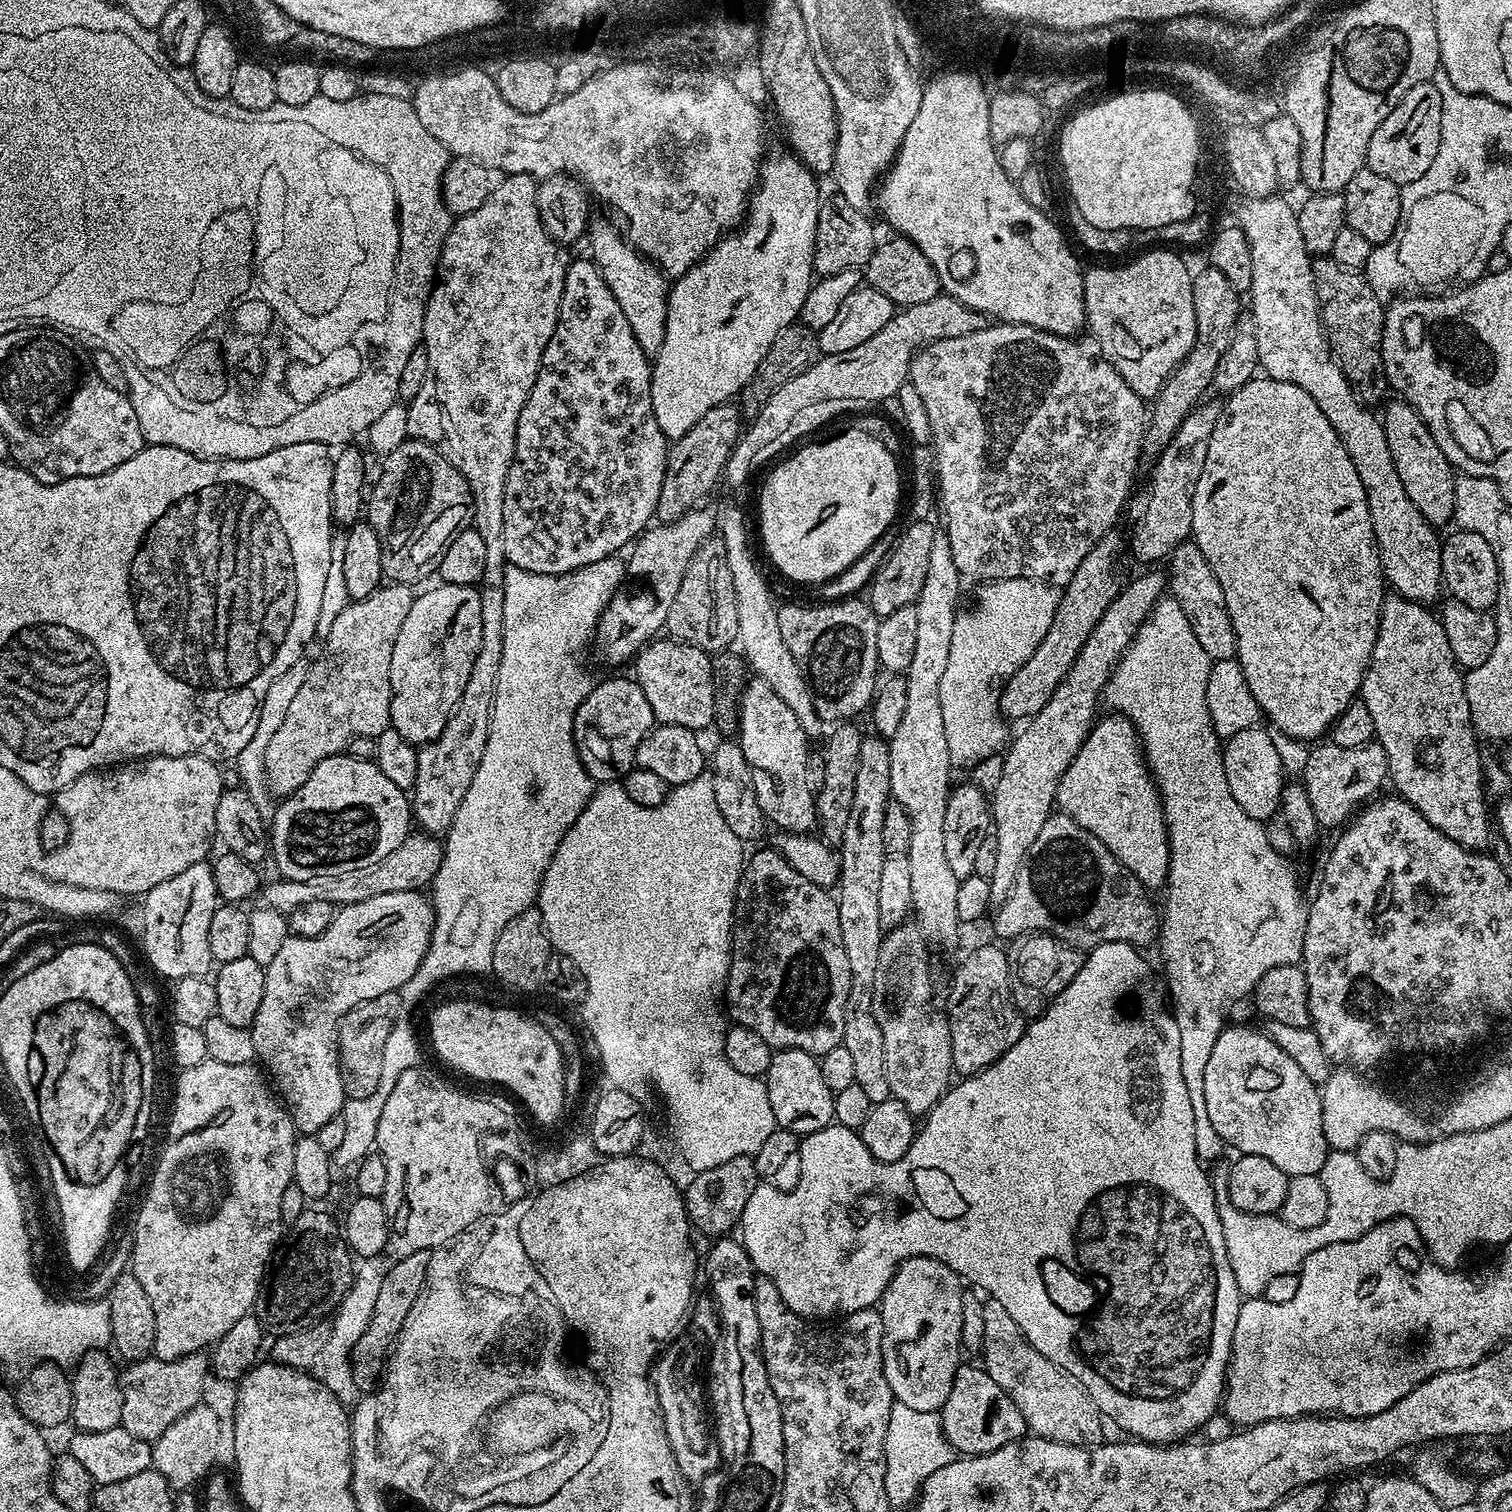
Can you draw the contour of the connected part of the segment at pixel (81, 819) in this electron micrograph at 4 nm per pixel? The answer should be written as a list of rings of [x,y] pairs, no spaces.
[[[148,756],[145,760],[130,760],[115,768],[93,770],[82,774],[55,797],[55,807],[62,814],[66,814],[66,822],[70,822],[70,838],[66,842],[66,846],[49,852],[43,857],[44,877],[66,886],[82,886],[90,890],[114,892],[120,898],[136,895],[139,897],[154,886],[158,886],[158,882],[166,882],[170,878],[174,878],[174,874],[182,874],[182,870],[186,870],[190,866],[205,863],[209,859],[208,851],[211,850],[212,844],[214,845],[216,834],[214,814],[218,812],[218,798],[222,798],[222,794],[226,790],[226,783],[224,784],[224,780],[216,768],[219,767],[205,756]]]

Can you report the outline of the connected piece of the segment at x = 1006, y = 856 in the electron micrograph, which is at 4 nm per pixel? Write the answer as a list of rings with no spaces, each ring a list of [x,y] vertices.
[[[1163,571],[1144,572],[1129,584],[1127,581],[1094,626],[1090,638],[1086,638],[1080,647],[1078,658],[1070,666],[1058,690],[1050,694],[1050,702],[1046,702],[1040,713],[1021,727],[1025,728],[1017,734],[1016,741],[1007,745],[1002,756],[1001,776],[996,780],[996,789],[990,792],[992,832],[998,846],[990,878],[990,898],[994,906],[999,906],[1009,896],[1030,846],[1034,846],[1034,838],[1038,838],[1042,826],[1046,826],[1054,811],[1062,774],[1066,774],[1070,762],[1074,762],[1078,750],[1092,731],[1098,716],[1096,707],[1102,704],[1102,693],[1112,671],[1124,651],[1132,647],[1132,639],[1145,620],[1153,615],[1155,608],[1152,607],[1159,602],[1163,592],[1165,595],[1166,576]]]

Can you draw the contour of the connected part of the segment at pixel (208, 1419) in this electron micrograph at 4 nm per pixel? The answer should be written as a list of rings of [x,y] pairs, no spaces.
[[[208,1402],[195,1404],[190,1410],[186,1410],[186,1414],[182,1414],[182,1418],[178,1418],[178,1422],[170,1425],[164,1433],[152,1444],[152,1467],[157,1472],[162,1473],[173,1489],[188,1490],[193,1487],[192,1483],[203,1481],[205,1477],[213,1471],[212,1463],[216,1460],[216,1455],[220,1452],[220,1416],[214,1409],[208,1405]]]

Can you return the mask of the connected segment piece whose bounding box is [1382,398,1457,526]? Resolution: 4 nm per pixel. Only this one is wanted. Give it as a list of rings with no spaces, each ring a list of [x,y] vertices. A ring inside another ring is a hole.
[[[1392,398],[1382,411],[1382,423],[1386,434],[1386,446],[1390,446],[1390,458],[1398,466],[1398,478],[1402,478],[1402,486],[1406,486],[1406,494],[1414,506],[1434,526],[1441,526],[1454,517],[1454,486],[1457,473],[1449,464],[1446,454],[1442,454],[1442,446],[1434,442],[1434,434],[1422,422],[1418,410],[1410,406],[1402,398]]]

